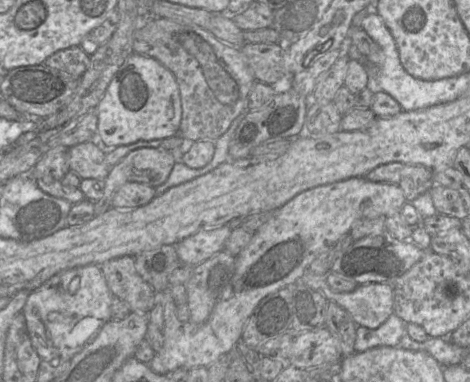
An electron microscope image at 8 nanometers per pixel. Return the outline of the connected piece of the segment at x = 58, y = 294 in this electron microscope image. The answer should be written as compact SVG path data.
M96 264L60 271L32 290L22 313L32 345L41 360L70 361L111 320L113 297L99 265Z

